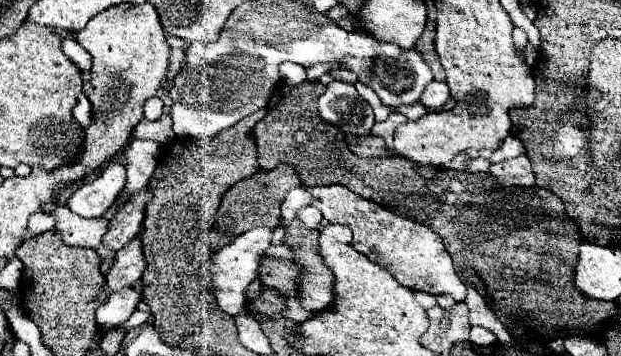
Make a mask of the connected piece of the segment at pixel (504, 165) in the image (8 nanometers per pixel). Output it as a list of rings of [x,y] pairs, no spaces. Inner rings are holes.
[[[526,155],[490,165],[490,173],[496,179],[496,185],[502,187],[502,189],[536,185],[534,173],[532,173],[532,167],[530,167],[530,161],[528,161]]]

